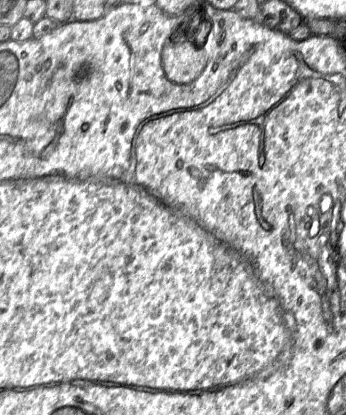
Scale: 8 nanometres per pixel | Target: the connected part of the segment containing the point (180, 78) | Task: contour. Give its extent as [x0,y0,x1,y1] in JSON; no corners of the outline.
[161,33,206,83]

